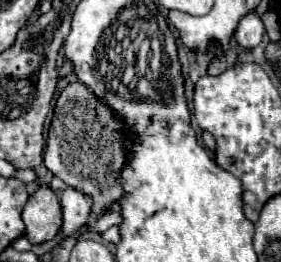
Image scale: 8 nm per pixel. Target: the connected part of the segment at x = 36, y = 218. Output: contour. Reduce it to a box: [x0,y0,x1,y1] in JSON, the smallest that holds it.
[23,187,61,245]

